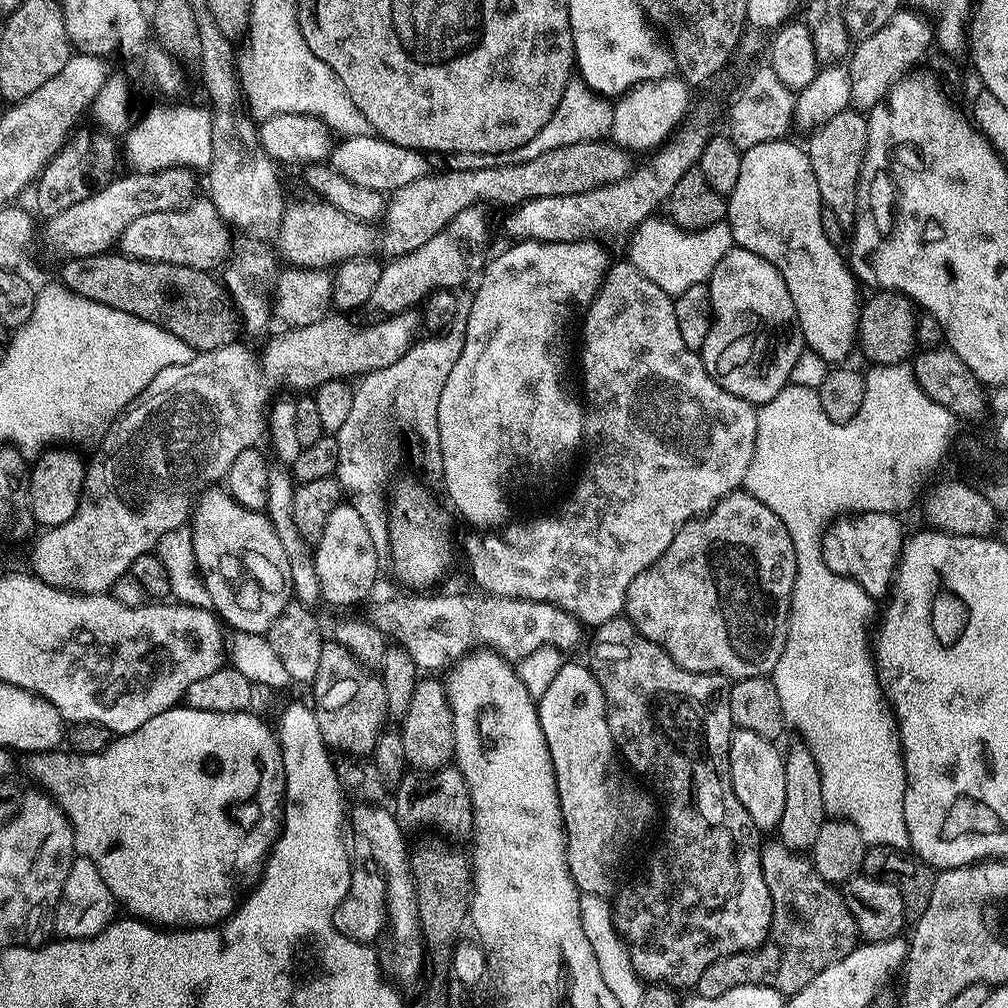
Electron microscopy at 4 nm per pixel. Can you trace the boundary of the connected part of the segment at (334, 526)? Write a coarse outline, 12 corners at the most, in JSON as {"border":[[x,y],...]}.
{"border":[[351,502],[314,544],[325,605],[362,603],[381,553]]}

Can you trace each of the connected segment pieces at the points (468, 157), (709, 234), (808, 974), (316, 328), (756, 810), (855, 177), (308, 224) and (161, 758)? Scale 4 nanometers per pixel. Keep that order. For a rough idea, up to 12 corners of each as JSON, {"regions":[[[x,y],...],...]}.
{"regions":[[[574,78],[550,122],[518,150],[449,152],[443,167],[490,170],[530,162],[611,125],[614,107]],[[642,221],[627,259],[673,298],[707,284],[734,246],[726,222]],[[760,849],[772,925],[702,973],[793,996],[861,939],[837,885],[803,851]],[[404,314],[355,332],[343,315],[270,341],[264,364],[300,390],[390,366]],[[736,728],[730,778],[761,830],[786,807],[784,752]],[[834,114],[806,143],[824,208],[853,223],[868,116]],[[325,202],[284,209],[284,256],[327,269],[372,249],[367,223]],[[177,706],[35,757],[129,917],[215,926],[282,823],[280,742]]]}

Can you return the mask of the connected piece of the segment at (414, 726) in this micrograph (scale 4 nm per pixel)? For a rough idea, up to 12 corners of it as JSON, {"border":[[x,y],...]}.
{"border":[[417,679],[398,728],[416,770],[451,765],[454,718],[443,679]]}

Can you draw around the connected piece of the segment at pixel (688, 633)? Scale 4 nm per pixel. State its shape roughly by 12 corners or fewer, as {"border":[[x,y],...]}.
{"border":[[746,490],[679,528],[624,612],[686,670],[766,676],[794,542]]}

